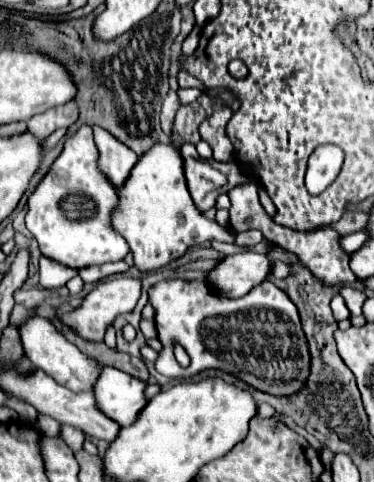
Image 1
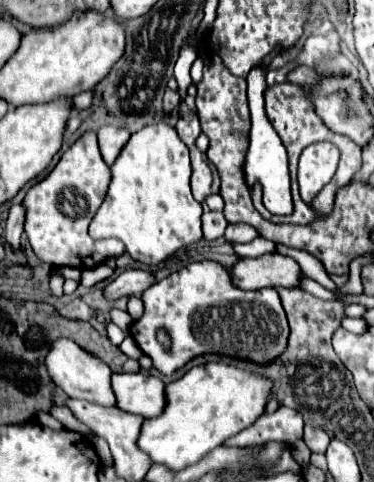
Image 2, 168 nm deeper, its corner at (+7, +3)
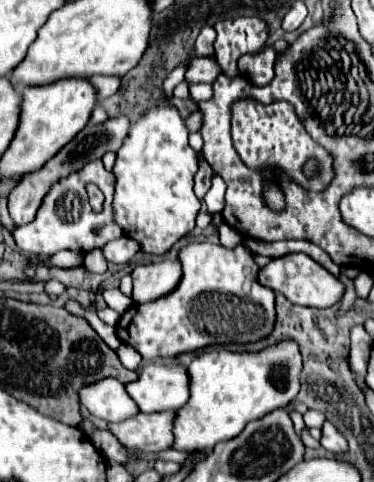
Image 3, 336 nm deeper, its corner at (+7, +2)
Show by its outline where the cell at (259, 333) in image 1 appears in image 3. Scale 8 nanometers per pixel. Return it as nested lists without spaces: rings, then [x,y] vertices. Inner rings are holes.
[[[191,242],[179,252],[179,260],[183,266],[183,276],[177,284],[177,288],[157,300],[139,304],[135,312],[129,314],[129,310],[119,318],[117,322],[117,336],[121,342],[131,344],[145,360],[155,358],[175,358],[183,352],[195,352],[213,344],[229,344],[229,342],[259,342],[267,338],[277,322],[275,314],[275,292],[261,286],[257,282],[257,264],[251,260],[251,252],[245,244],[239,244],[237,248],[229,250],[217,244],[209,242]],[[195,302],[195,314],[197,320],[190,320],[190,308]]]

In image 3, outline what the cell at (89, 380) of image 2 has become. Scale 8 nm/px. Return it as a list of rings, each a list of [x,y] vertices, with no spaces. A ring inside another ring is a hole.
[[[103,378],[79,388],[79,402],[105,422],[121,422],[137,414],[137,404],[125,394],[125,386],[115,378]]]

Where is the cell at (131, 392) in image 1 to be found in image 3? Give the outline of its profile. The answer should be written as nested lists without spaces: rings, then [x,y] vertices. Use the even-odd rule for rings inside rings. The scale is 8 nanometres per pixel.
[[[147,364],[141,368],[139,378],[135,382],[125,384],[127,394],[139,406],[141,412],[167,412],[179,410],[189,398],[189,376],[187,370],[181,366],[161,366],[161,364]]]

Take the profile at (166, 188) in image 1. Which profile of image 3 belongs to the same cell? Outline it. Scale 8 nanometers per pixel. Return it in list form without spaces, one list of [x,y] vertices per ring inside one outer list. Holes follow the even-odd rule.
[[[153,96],[153,108],[143,114],[129,130],[123,146],[117,150],[113,166],[115,198],[113,222],[125,236],[133,238],[141,252],[163,256],[177,240],[191,234],[199,212],[199,198],[193,194],[193,176],[197,172],[197,152],[187,142],[187,126],[169,100]]]

